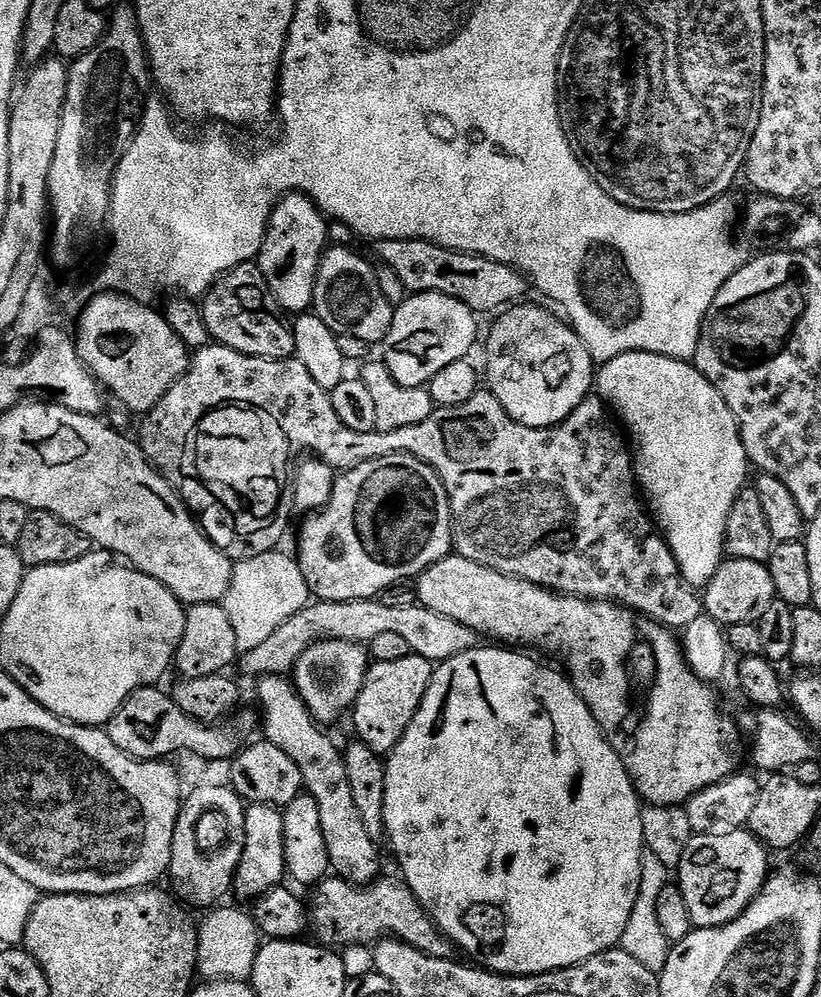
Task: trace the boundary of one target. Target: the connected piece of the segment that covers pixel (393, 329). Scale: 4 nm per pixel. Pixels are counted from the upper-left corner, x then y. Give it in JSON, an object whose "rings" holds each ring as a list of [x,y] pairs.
{"rings":[[[417,292],[409,295],[405,302],[393,311],[392,325],[384,335],[382,349],[384,348],[383,363],[402,386],[414,386],[423,388],[450,362],[458,362],[469,355],[468,351],[476,344],[476,320],[477,313],[470,306],[463,304],[458,298],[450,298],[441,292]]]}

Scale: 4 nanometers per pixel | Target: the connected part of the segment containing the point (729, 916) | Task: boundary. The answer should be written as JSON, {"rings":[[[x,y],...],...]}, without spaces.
{"rings":[[[747,830],[721,836],[693,835],[692,840],[685,846],[678,867],[680,873],[678,886],[686,898],[686,906],[690,910],[693,925],[696,928],[717,928],[738,919],[764,888],[764,881],[770,875],[768,855],[770,852],[766,845]]]}

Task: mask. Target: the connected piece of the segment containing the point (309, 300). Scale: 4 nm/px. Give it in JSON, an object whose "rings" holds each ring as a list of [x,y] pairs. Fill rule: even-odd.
{"rings":[[[293,192],[284,197],[275,208],[272,209],[272,218],[268,221],[268,232],[264,236],[264,245],[258,257],[258,263],[274,298],[279,302],[285,313],[304,312],[314,305],[314,290],[316,289],[316,275],[320,269],[320,259],[324,257],[329,247],[328,238],[329,221],[326,219],[320,207],[309,196],[302,192]]]}

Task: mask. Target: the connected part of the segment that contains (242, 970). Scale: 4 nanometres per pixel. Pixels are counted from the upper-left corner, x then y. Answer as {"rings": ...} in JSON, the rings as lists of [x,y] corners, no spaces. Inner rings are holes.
{"rings":[[[216,906],[208,917],[198,924],[198,954],[196,955],[197,973],[205,981],[242,980],[247,981],[252,974],[256,956],[262,947],[262,933],[255,919],[244,912],[235,912],[232,908]]]}

